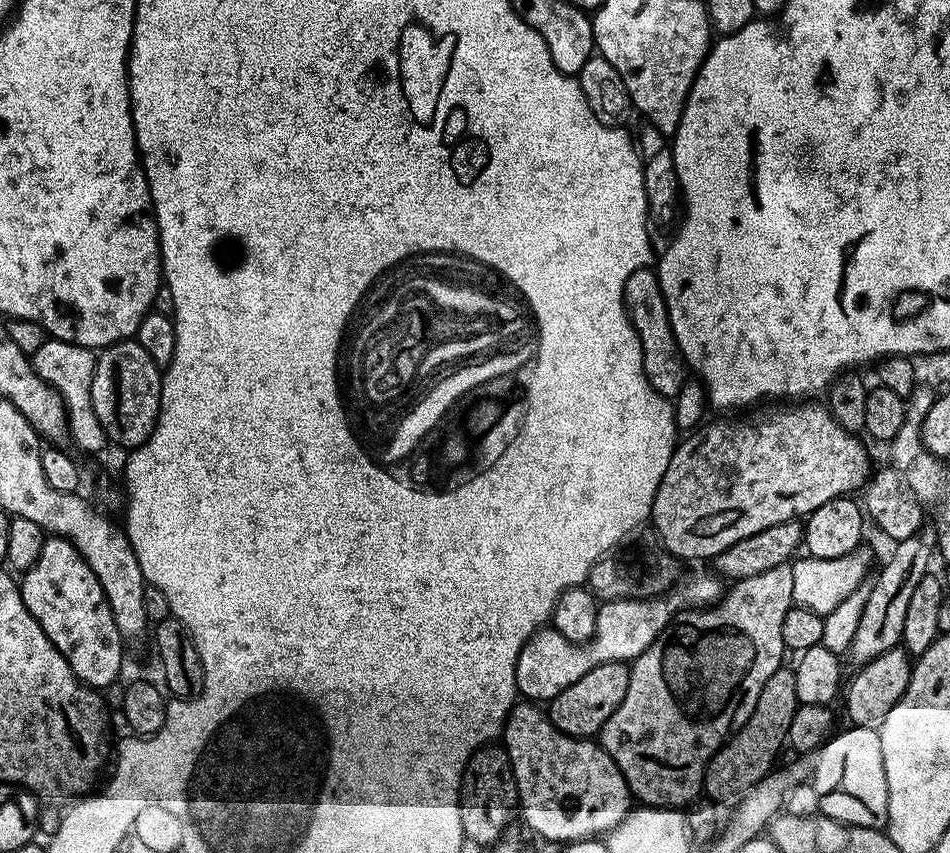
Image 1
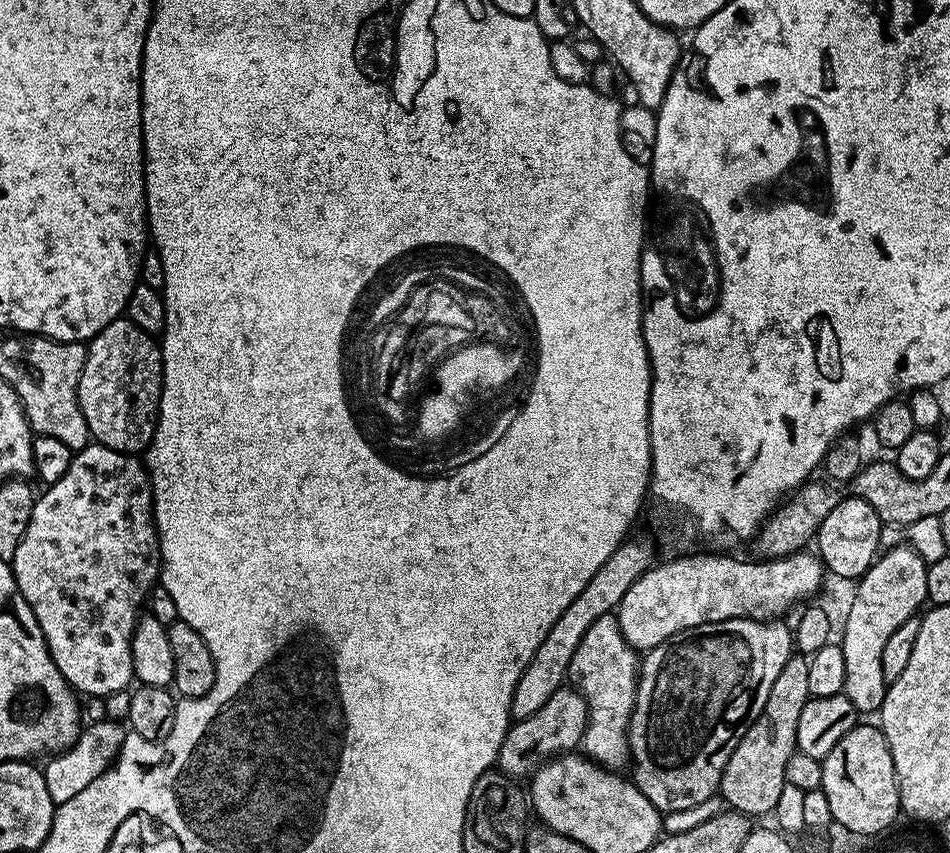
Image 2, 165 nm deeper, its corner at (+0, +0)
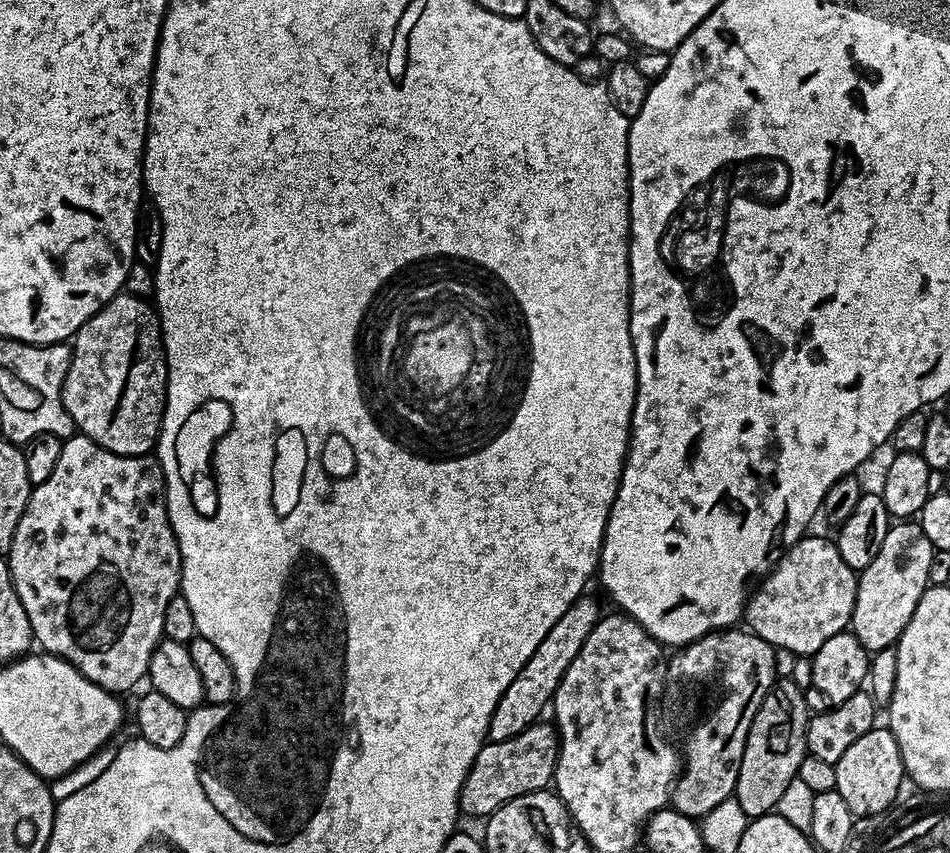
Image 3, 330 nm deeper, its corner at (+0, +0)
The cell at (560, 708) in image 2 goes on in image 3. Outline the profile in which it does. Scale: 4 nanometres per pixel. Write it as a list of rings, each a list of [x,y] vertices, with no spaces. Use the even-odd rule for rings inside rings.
[[[534,723],[514,738],[493,740],[481,746],[460,787],[460,811],[465,817],[487,818],[507,800],[539,792],[553,783],[560,738],[551,723],[544,723]]]

